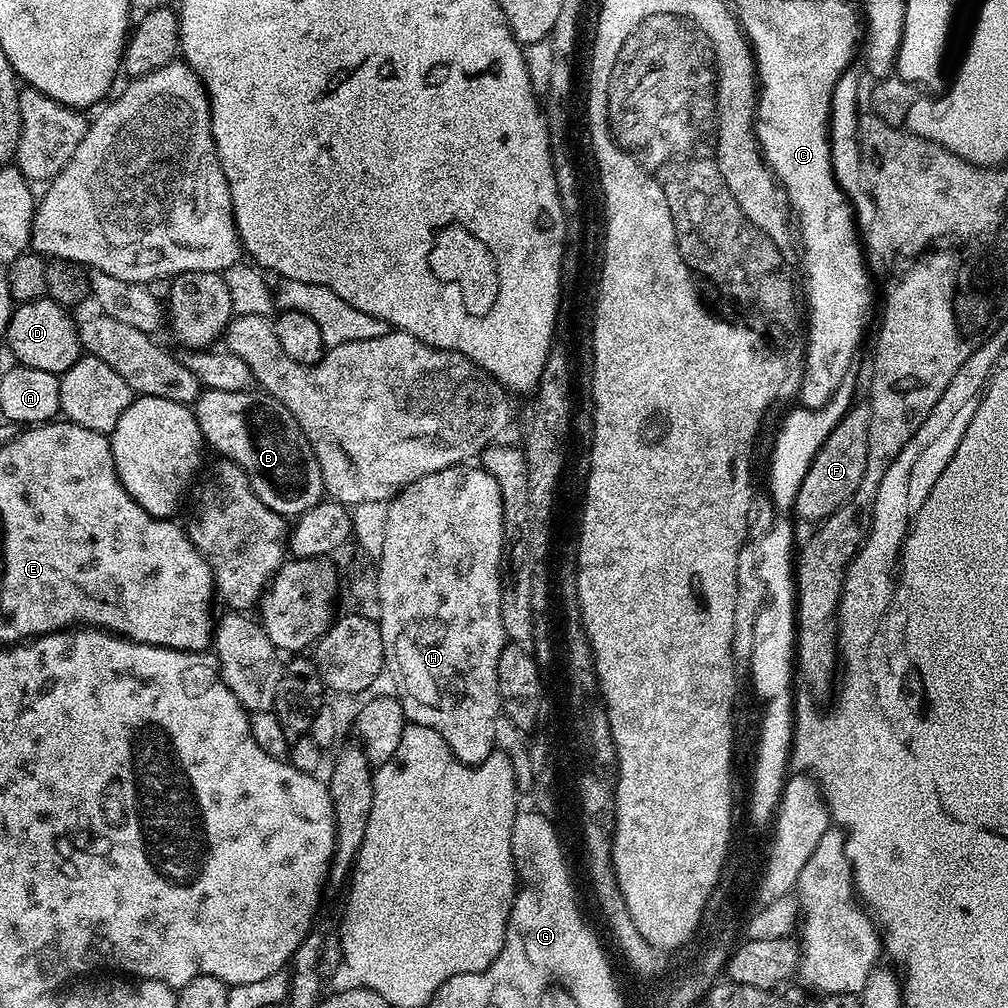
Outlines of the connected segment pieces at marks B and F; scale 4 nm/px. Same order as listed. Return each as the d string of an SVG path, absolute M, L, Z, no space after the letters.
M205 388L196 399L194 413L203 443L242 468L254 494L270 510L285 518L295 518L325 499L322 470L306 434L294 422L294 414L273 396L256 390L223 392Z
M866 400L855 401L841 418L838 426L830 432L826 442L819 448L810 470L802 480L802 486L794 504L795 515L813 524L822 522L833 513L841 511L851 497L857 495L864 480L869 454L869 428L872 408Z

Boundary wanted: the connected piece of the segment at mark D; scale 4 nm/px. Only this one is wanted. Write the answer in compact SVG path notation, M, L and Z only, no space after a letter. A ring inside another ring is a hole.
M50 299L16 304L12 310L6 343L15 363L25 368L62 374L74 366L82 355L77 321L71 320L69 309Z

